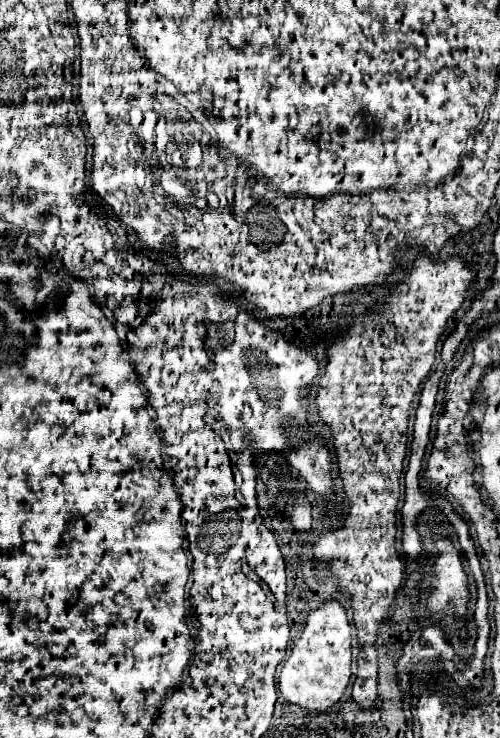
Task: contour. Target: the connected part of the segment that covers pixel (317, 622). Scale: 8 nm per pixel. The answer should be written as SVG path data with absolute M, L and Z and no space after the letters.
M328 598L320 604L320 608L314 608L308 614L304 632L280 670L278 688L282 696L292 704L316 712L334 706L350 682L350 650L350 622L346 608L336 598Z

